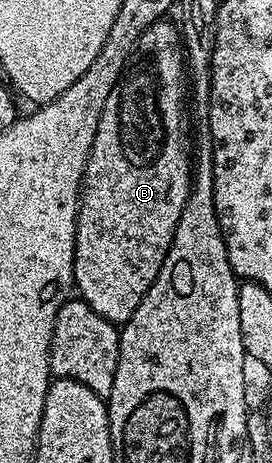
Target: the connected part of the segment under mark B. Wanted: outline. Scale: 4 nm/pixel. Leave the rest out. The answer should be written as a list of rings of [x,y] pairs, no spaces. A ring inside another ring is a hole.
[[[169,18],[157,20],[137,40],[133,53],[121,71],[116,86],[107,94],[107,102],[103,105],[103,114],[99,118],[99,126],[95,130],[95,142],[91,146],[89,161],[85,167],[85,177],[81,183],[81,205],[77,207],[77,229],[75,230],[75,262],[73,263],[73,283],[75,292],[80,299],[85,301],[95,314],[107,318],[111,323],[123,326],[135,314],[135,306],[147,294],[151,282],[159,274],[165,261],[167,250],[171,246],[171,238],[175,234],[175,226],[179,222],[179,214],[183,214],[183,206],[189,197],[189,182],[191,179],[191,162],[187,157],[187,144],[185,148],[185,128],[181,125],[181,115],[187,112],[187,57],[183,51],[183,41],[176,23]]]

